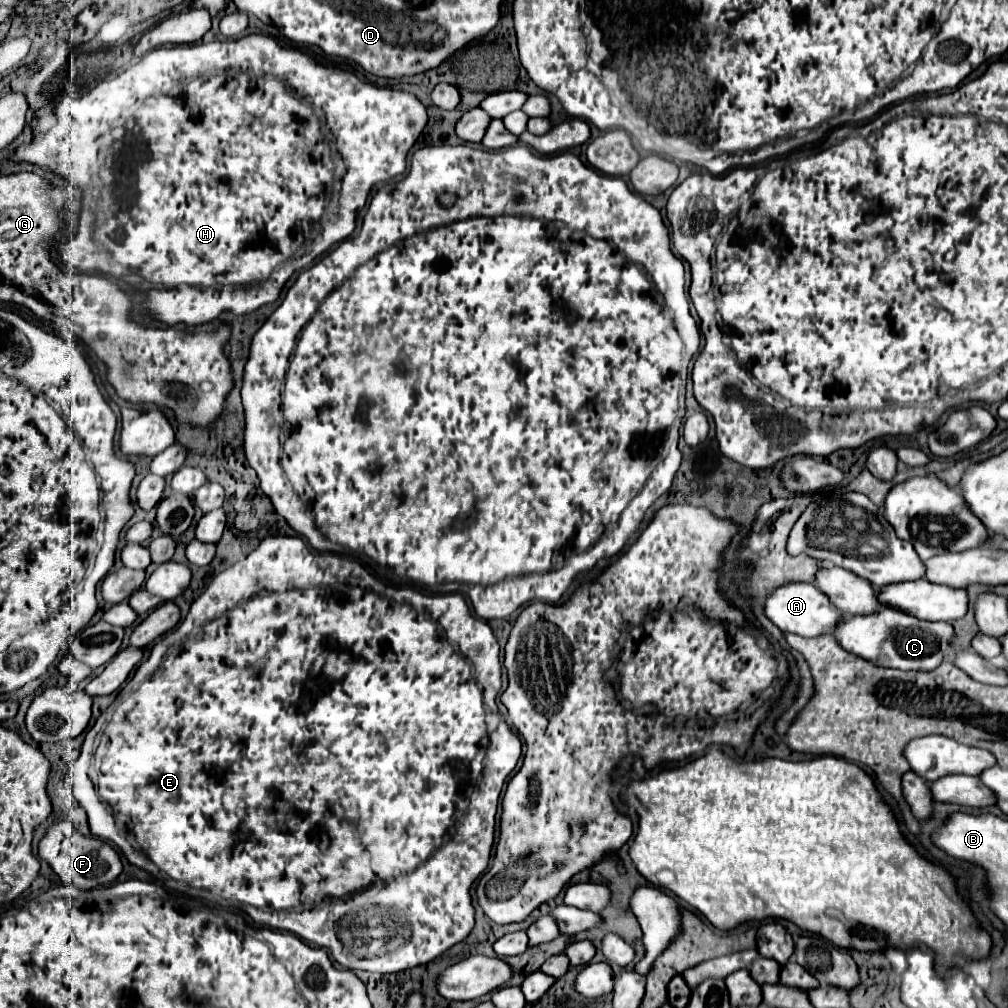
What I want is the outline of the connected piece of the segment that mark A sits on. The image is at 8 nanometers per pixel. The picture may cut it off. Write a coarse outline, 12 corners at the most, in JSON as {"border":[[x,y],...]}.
{"border":[[808,582],[778,586],[764,614],[782,632],[828,634],[842,616]]}

